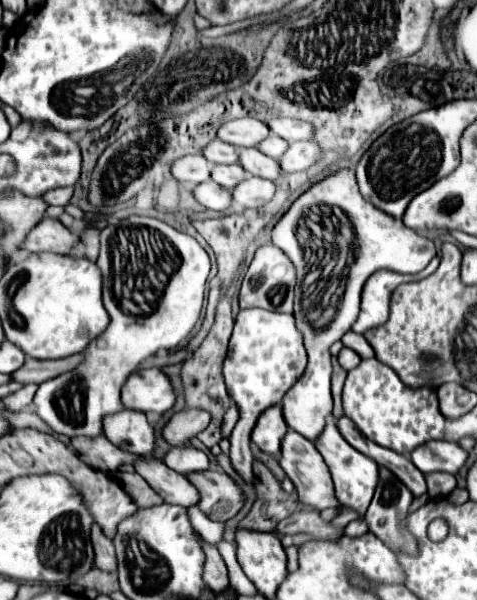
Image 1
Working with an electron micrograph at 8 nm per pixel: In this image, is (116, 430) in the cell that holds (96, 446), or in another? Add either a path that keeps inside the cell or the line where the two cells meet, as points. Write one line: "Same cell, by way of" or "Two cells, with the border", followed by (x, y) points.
Two cells, with the border (103, 434), (119, 449), (125, 450), (127, 453), (137, 454), (140, 458)

